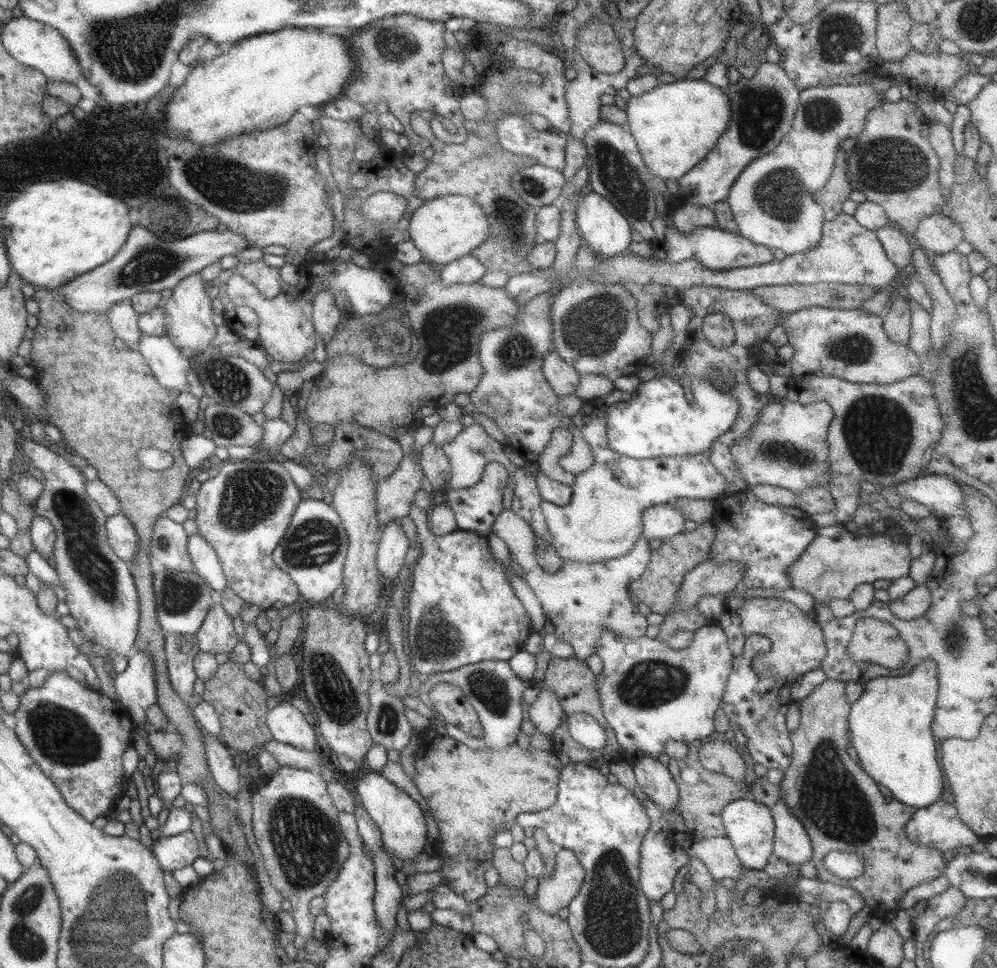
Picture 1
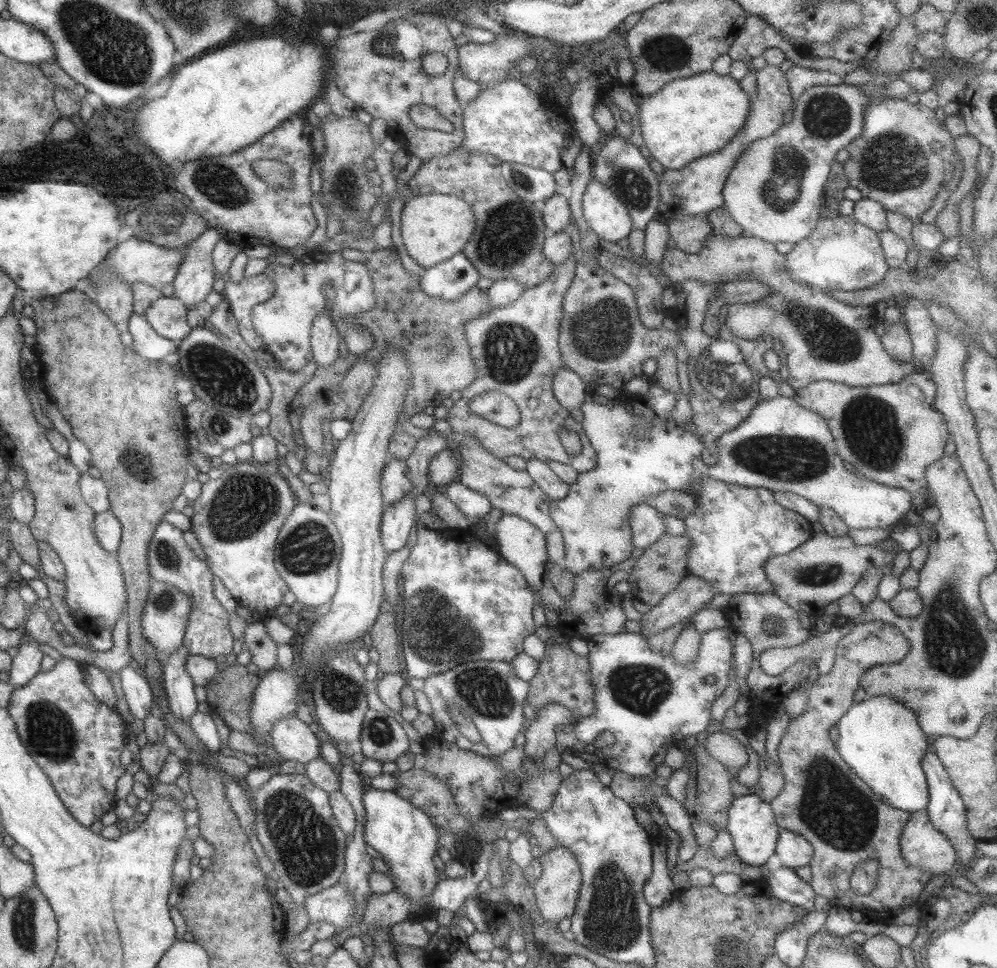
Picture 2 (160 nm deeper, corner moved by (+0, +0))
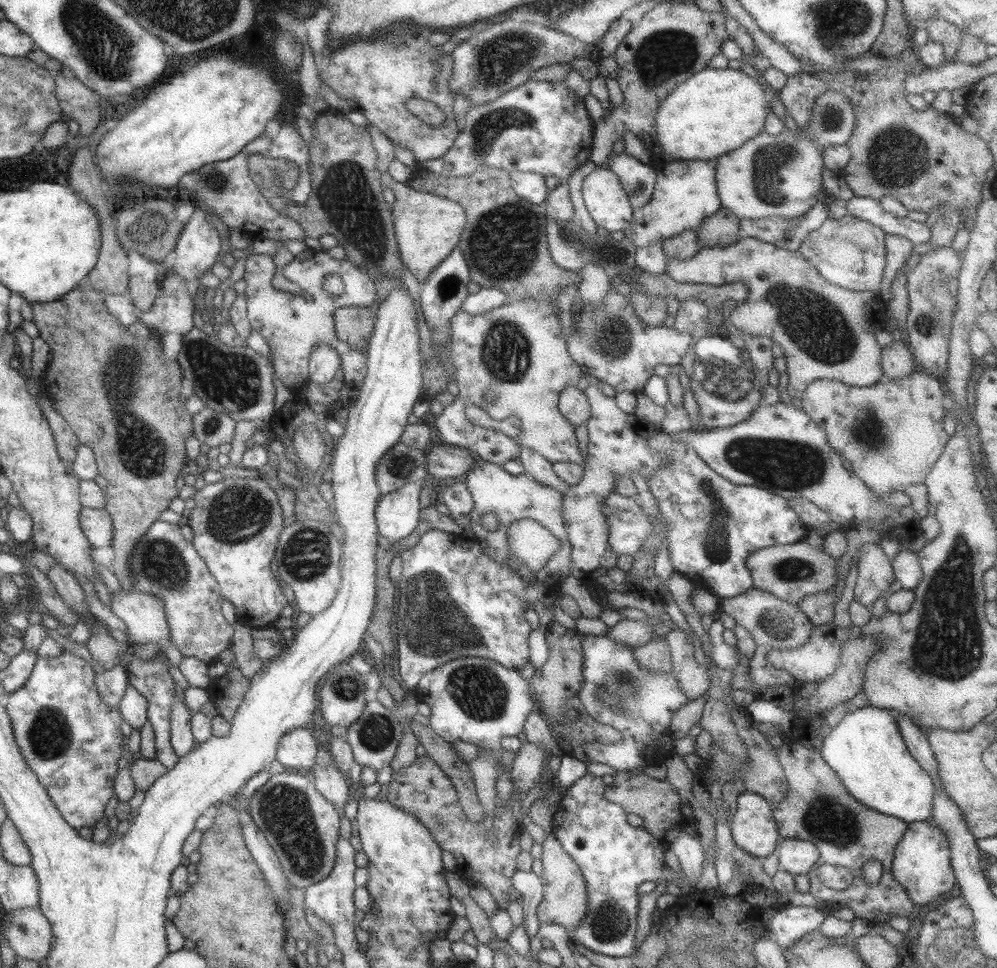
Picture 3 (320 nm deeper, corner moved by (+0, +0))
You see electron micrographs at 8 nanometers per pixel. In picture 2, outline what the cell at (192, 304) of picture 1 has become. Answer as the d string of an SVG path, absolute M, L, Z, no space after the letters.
M213 228L201 232L195 240L186 245L184 255L177 265L172 280L173 298L179 300L186 311L205 300L212 289L216 276L211 251L221 237L219 233Z

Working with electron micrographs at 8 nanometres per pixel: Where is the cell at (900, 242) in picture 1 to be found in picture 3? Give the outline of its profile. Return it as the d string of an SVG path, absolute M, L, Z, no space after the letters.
M886 235L885 237L885 268L881 281L881 290L887 290L889 282L894 280L894 276L902 268L904 262L909 258L914 259L914 244L904 236Z

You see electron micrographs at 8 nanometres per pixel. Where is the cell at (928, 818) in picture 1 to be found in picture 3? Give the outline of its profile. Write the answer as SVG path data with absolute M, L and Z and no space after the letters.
M931 819L909 823L899 844L895 846L890 864L892 879L906 890L907 896L915 906L934 906L944 897L948 897L947 892L955 884L949 842L945 838L945 832L939 830L937 825Z

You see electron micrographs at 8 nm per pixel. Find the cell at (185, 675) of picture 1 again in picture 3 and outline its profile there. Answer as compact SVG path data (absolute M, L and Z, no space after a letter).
M179 687L176 694L176 701L173 703L170 714L170 743L172 752L179 757L188 753L195 745L195 740L190 731L190 716L182 699L182 692Z

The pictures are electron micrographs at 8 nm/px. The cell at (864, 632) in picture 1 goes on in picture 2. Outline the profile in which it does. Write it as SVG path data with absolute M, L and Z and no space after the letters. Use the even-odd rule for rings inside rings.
M879 621L857 623L847 634L839 636L833 647L832 667L829 672L818 675L811 683L805 710L790 719L776 748L781 762L780 772L784 777L781 792L770 803L776 826L779 830L791 831L801 836L811 844L813 855L807 867L812 876L809 883L814 894L825 897L831 906L859 911L867 916L867 921L890 922L905 907L916 904L917 896L931 878L931 874L909 866L901 855L900 836L905 823L909 821L910 813L883 805L871 788L867 787L836 753L834 742L829 738L828 728L836 724L839 717L852 705L854 692L860 686L861 675L876 664L901 660L909 647L910 643L896 626ZM863 862L871 862L878 870L874 887L864 896L855 894L850 887L850 876L854 866Z

